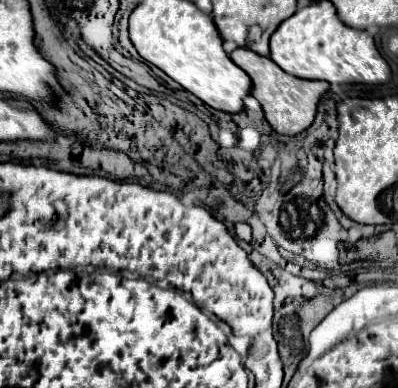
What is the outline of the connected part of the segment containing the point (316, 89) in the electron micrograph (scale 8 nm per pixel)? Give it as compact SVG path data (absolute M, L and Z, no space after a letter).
M236 49L230 55L230 59L250 75L252 95L260 101L262 111L266 115L266 121L270 123L270 127L276 133L298 135L312 125L318 101L330 89L330 83L310 81L310 79L300 79L300 77L294 77L294 75L288 75L274 61L270 61L270 57L262 57L258 53L250 51L250 49Z

